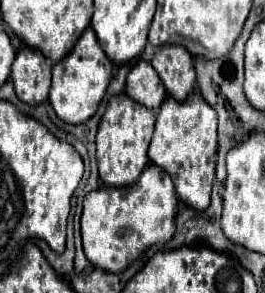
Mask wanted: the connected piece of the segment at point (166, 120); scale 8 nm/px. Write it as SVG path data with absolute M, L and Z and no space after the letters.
M192 93L186 103L178 103L176 99L166 97L158 111L156 131L148 149L150 161L172 177L178 197L196 211L204 211L210 205L218 147L216 121L216 111L200 97L200 93Z

